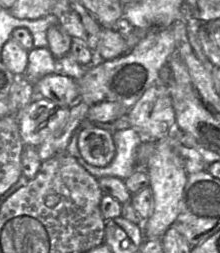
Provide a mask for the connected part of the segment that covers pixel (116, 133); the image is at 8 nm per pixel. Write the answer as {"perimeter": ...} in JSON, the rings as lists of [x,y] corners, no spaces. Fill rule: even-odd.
{"perimeter":[[[121,117],[111,123],[90,123],[85,121],[74,131],[66,150],[96,179],[112,176],[125,180],[139,168],[136,161],[136,153],[143,139],[144,137],[138,131],[130,128],[130,123],[126,117]],[[88,126],[99,126],[106,130],[112,130],[116,153],[107,166],[92,166],[80,154],[77,143],[78,134],[82,128]]]}

